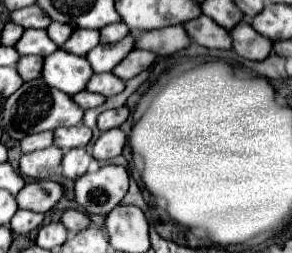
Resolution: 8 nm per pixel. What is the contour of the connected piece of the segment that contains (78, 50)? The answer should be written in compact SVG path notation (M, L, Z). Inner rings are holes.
M75 28L73 34L69 36L69 40L61 46L65 52L71 54L79 54L85 56L89 50L93 50L99 44L99 30L83 30L83 28Z

